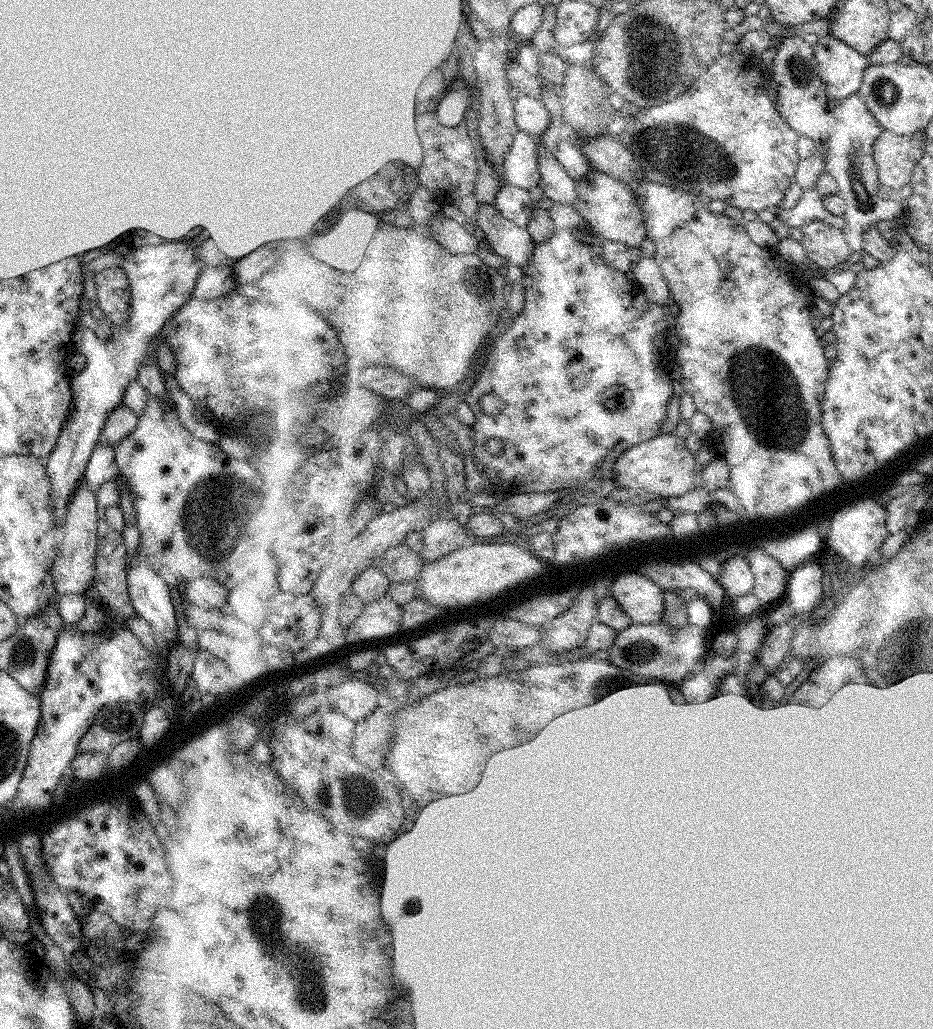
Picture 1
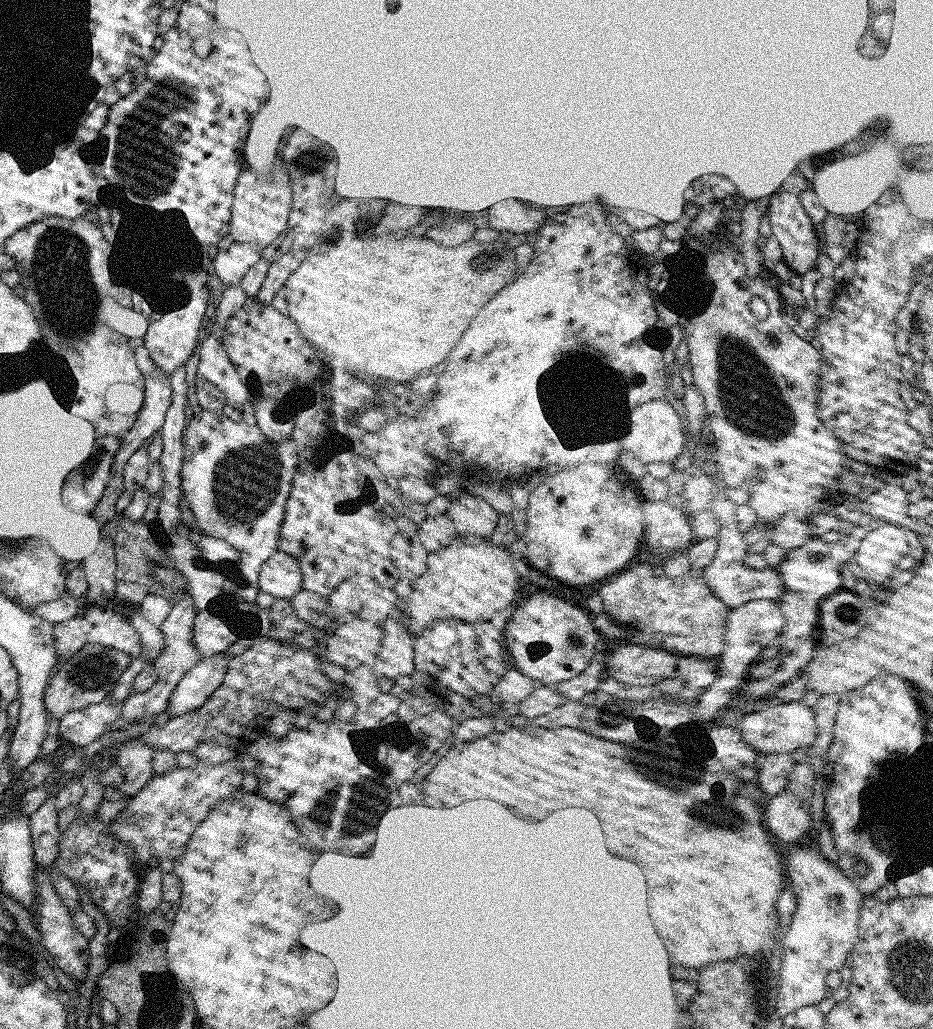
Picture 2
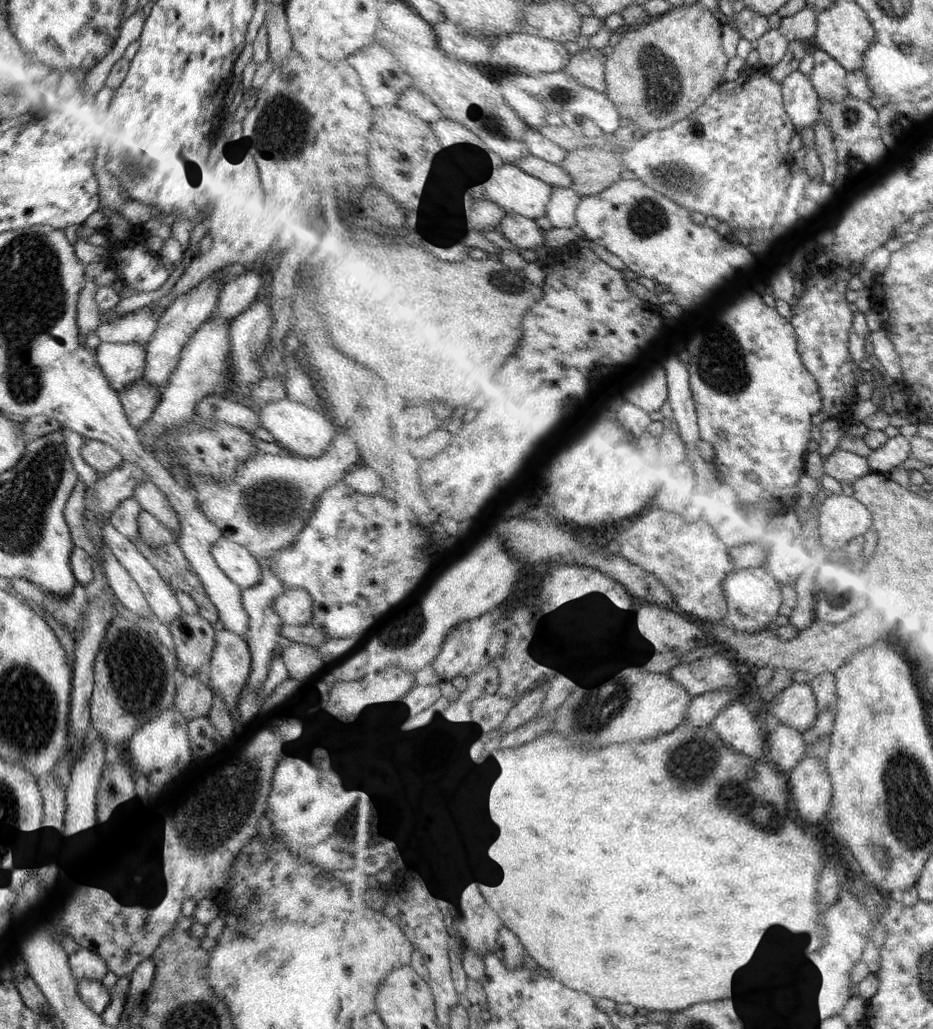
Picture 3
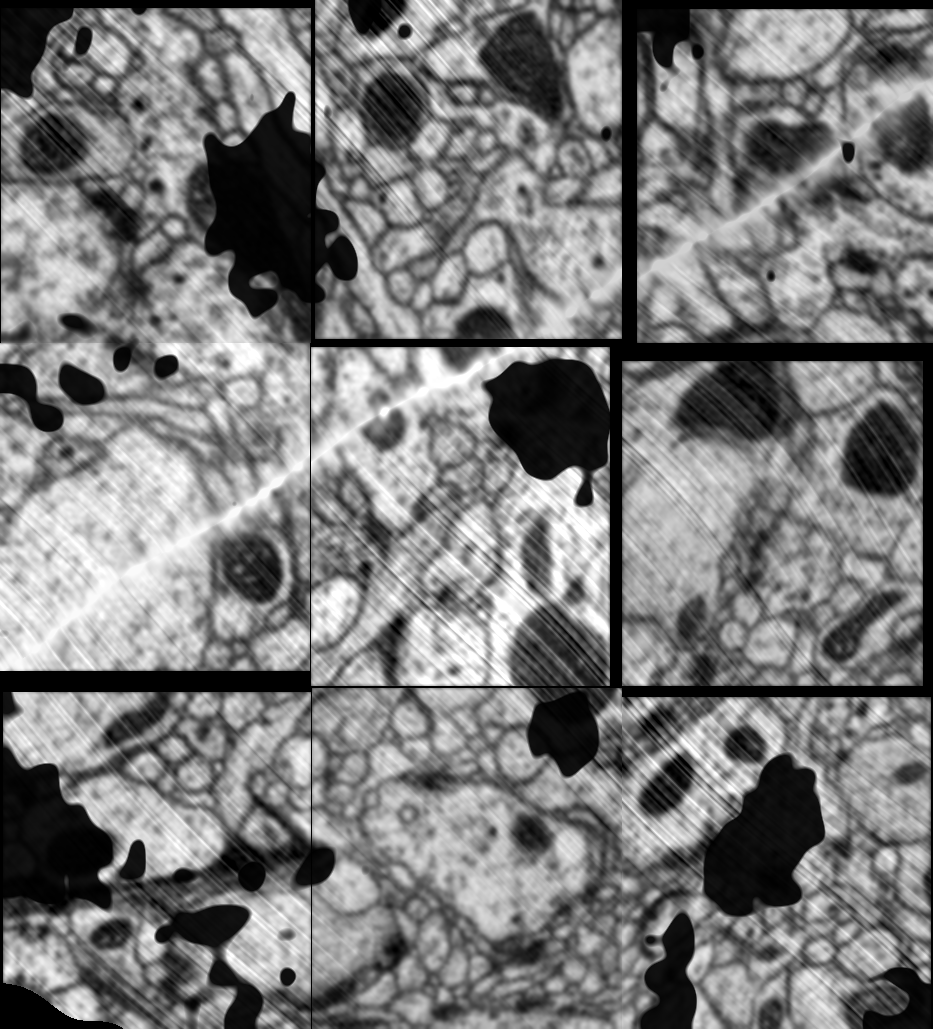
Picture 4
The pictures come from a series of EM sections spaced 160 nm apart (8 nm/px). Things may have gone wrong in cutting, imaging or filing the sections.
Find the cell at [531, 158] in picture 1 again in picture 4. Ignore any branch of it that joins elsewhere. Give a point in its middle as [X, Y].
[770, 644]

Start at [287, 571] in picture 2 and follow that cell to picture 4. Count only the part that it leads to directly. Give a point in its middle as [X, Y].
[449, 278]

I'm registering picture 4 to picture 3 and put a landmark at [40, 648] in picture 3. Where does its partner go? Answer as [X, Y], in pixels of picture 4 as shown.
[419, 22]

